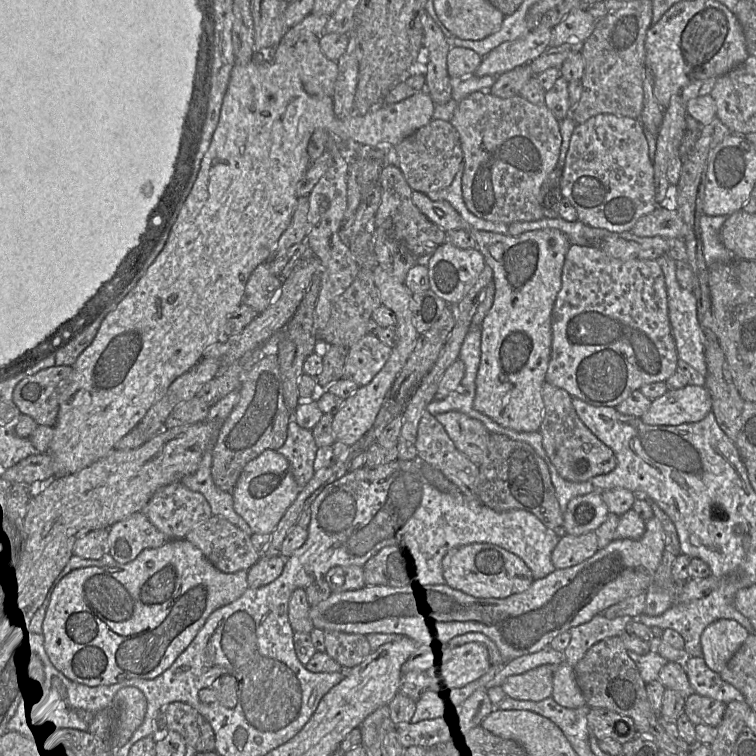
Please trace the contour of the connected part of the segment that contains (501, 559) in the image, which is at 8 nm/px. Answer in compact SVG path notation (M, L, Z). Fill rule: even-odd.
M473 543L451 550L443 559L446 584L476 598L507 598L526 591L535 581L517 555L490 543Z

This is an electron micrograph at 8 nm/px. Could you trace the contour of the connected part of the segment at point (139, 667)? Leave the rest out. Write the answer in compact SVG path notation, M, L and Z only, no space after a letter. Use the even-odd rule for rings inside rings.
M186 539L168 540L160 548L145 549L132 562L119 565L121 573L107 575L83 575L75 569L65 575L54 587L46 611L42 630L45 631L44 642L53 653L56 668L69 680L88 686L100 687L118 684L123 680L154 680L167 671L195 639L213 609L235 599L247 586L244 569L221 571L217 569L199 550Z

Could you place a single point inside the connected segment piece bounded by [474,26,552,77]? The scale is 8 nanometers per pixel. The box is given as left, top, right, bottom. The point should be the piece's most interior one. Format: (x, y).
(509, 55)

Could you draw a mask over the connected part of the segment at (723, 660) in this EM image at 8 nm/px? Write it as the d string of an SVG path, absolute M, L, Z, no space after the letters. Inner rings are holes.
M722 618L709 624L700 638L702 657L707 666L720 673L749 634L734 619Z

